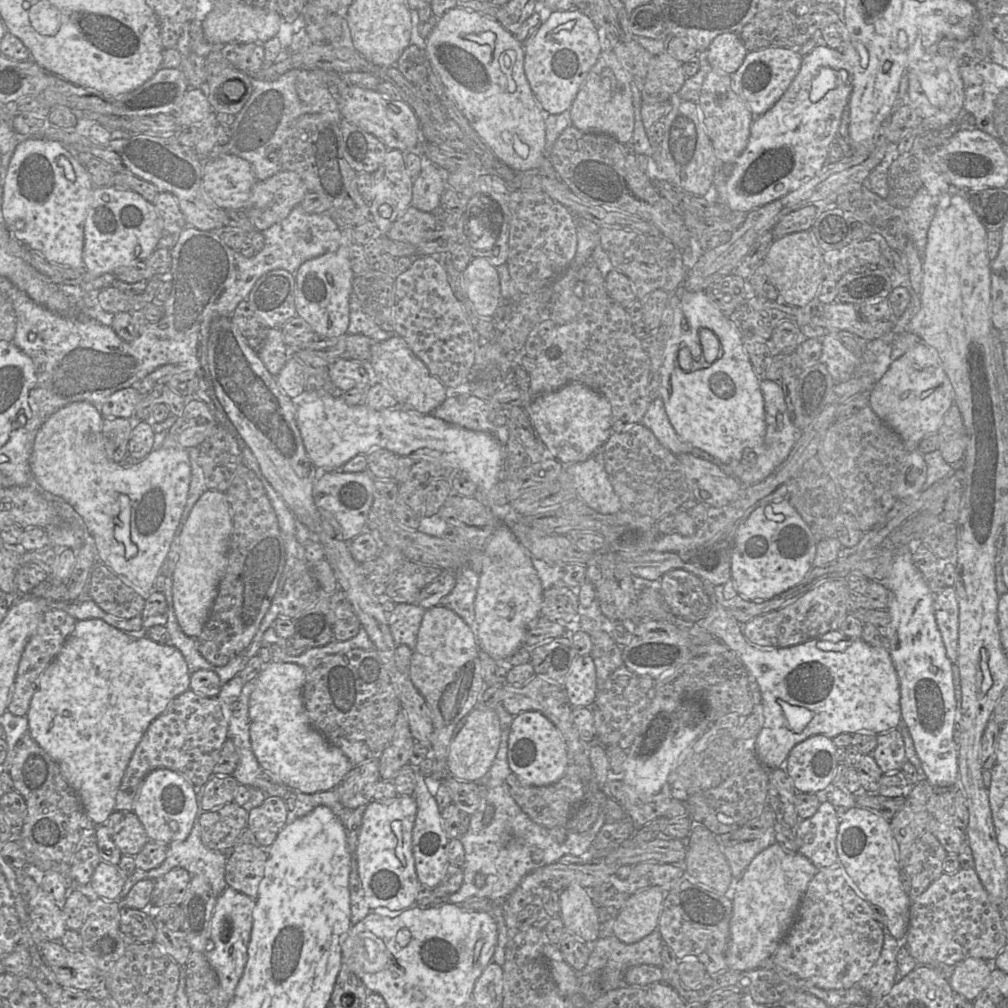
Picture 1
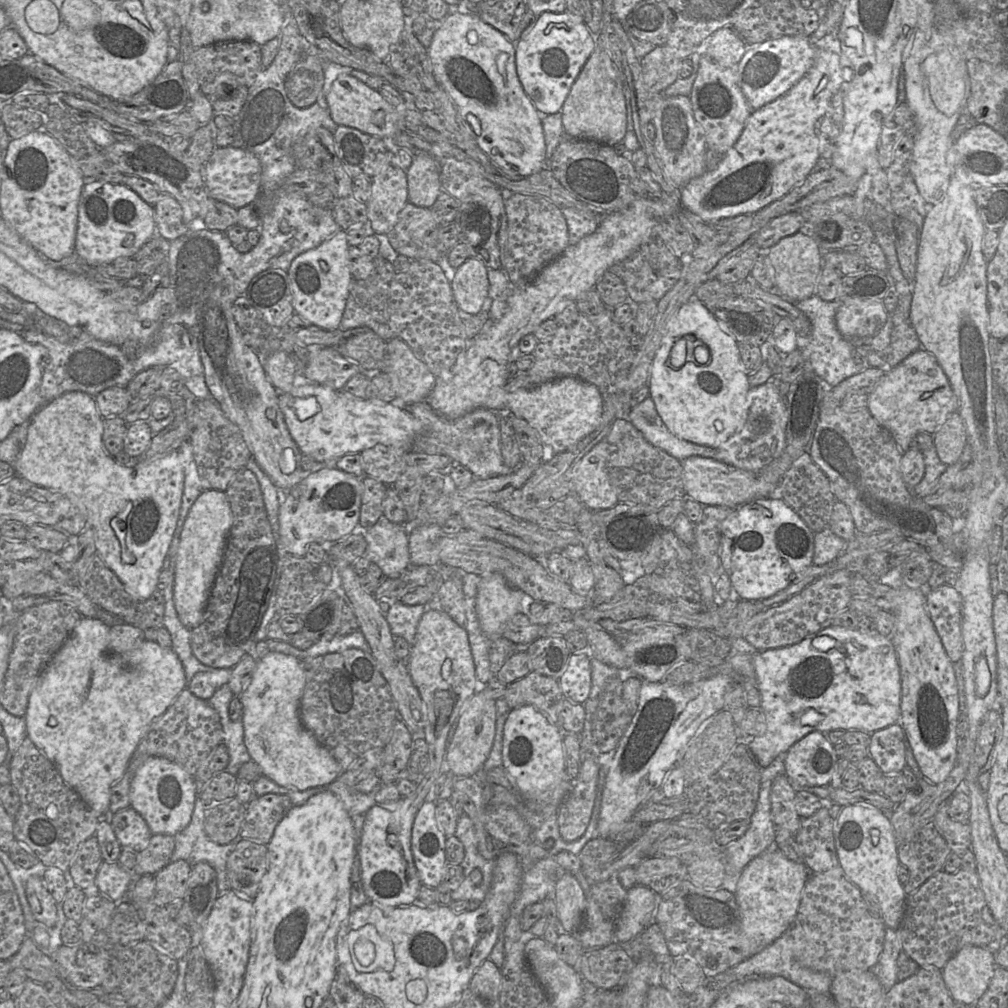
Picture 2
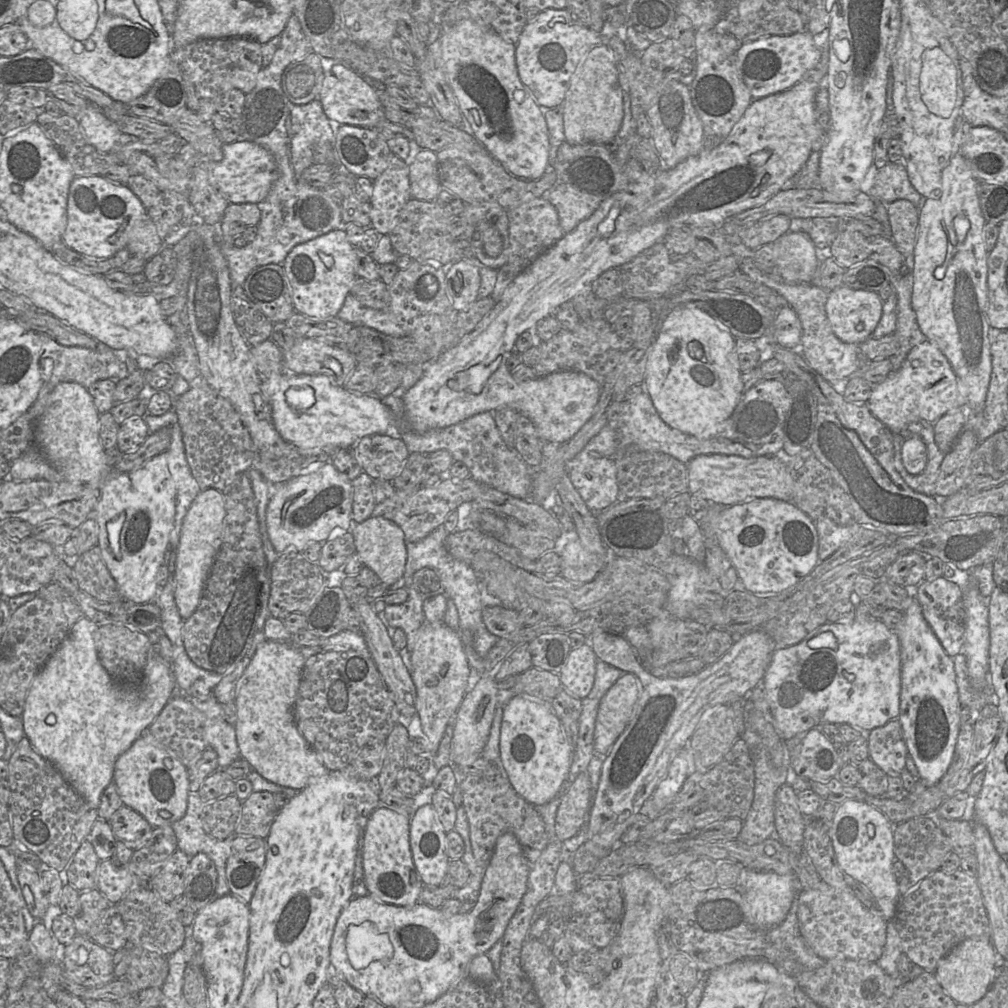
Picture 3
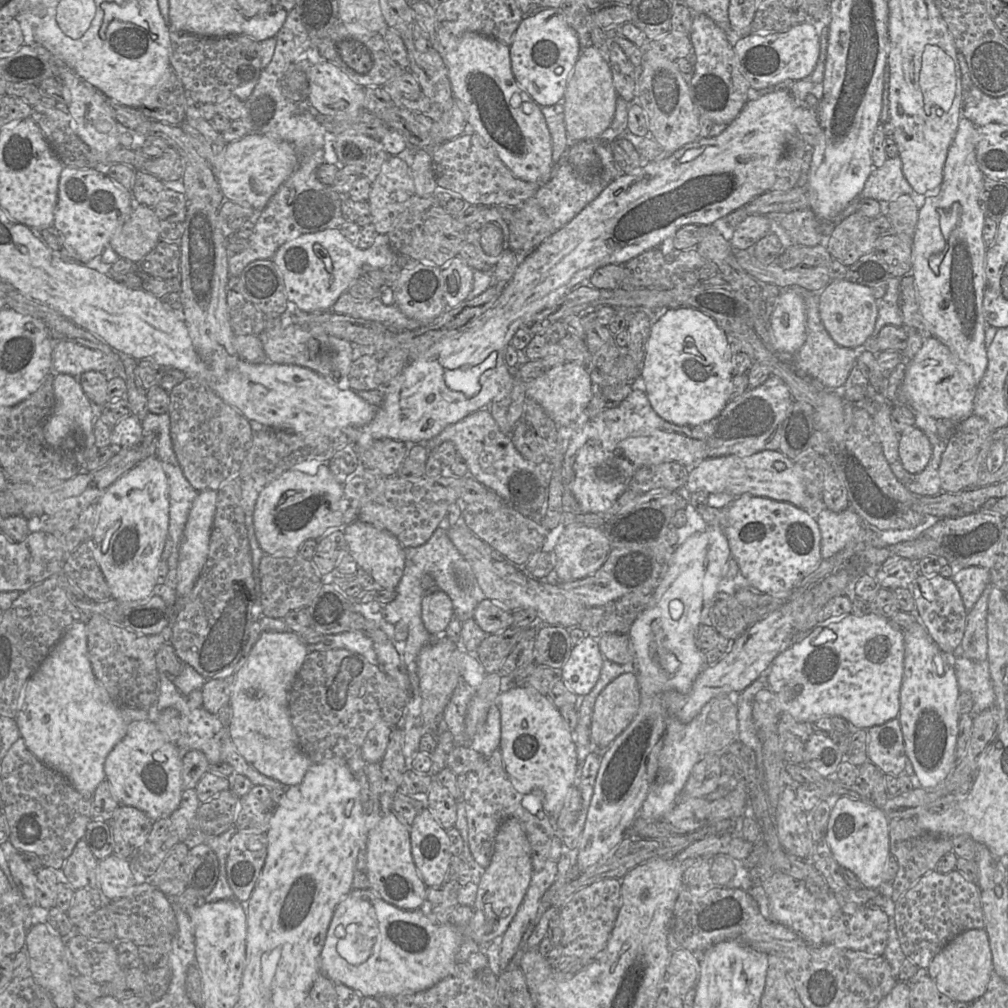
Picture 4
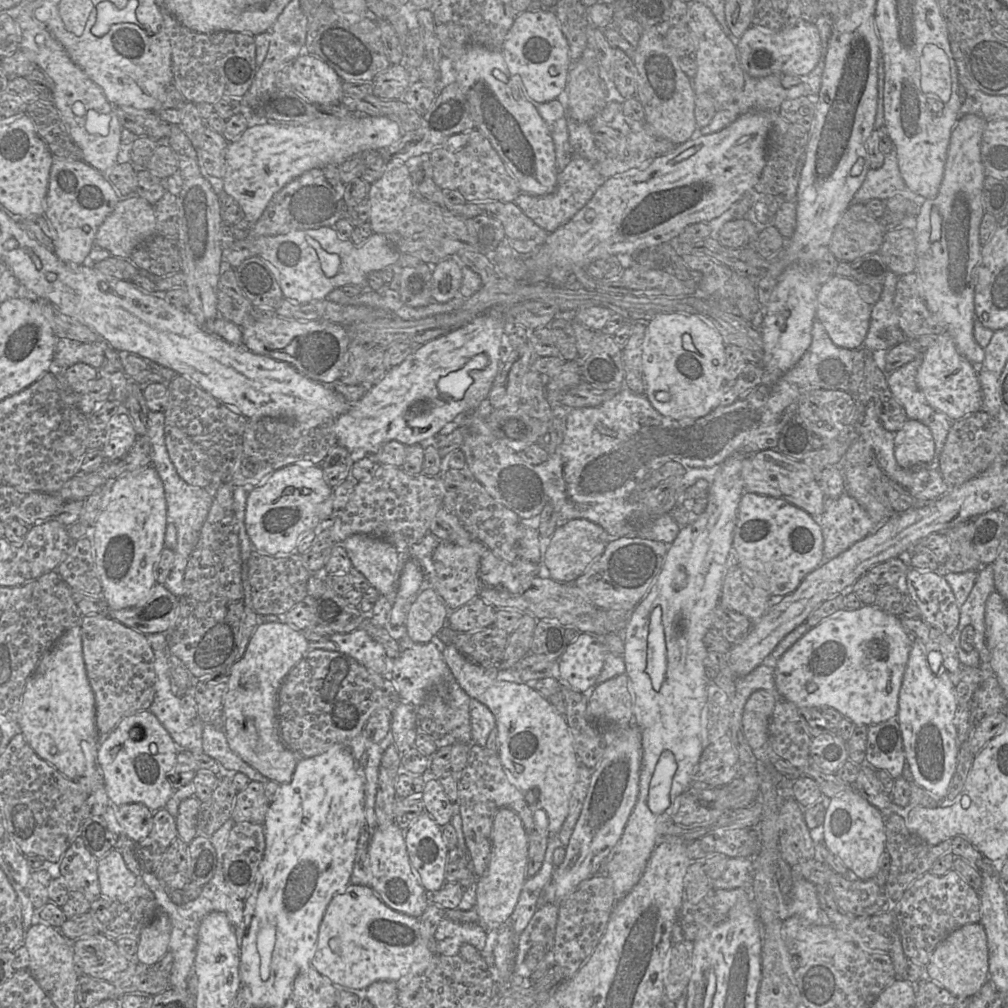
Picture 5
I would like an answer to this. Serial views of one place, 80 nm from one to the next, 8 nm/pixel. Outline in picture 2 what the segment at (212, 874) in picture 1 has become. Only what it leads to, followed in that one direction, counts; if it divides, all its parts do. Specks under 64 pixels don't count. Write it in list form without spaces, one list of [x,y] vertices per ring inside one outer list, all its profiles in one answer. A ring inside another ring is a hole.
[[[199,796],[186,828],[174,835],[175,849],[170,861],[185,860],[191,866],[198,862],[210,864],[217,876],[219,894],[231,890],[227,879],[227,860],[236,841],[220,845],[209,839],[204,828],[204,804]]]

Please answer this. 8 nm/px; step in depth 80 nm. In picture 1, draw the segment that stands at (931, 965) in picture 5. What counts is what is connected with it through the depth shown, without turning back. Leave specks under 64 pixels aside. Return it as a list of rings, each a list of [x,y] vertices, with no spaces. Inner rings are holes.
[[[966,958],[954,966],[949,984],[956,994],[973,1002],[989,985],[993,964],[980,958]]]

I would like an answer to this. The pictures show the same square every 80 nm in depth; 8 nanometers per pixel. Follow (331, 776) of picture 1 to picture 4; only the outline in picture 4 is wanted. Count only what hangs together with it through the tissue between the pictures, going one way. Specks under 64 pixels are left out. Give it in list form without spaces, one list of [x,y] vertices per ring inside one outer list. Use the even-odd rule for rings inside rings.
[[[292,631],[262,632],[246,662],[235,674],[229,702],[233,715],[228,730],[238,751],[260,773],[285,786],[300,784],[312,764],[300,748],[298,736],[291,724],[288,701],[293,681],[308,654],[306,646]]]

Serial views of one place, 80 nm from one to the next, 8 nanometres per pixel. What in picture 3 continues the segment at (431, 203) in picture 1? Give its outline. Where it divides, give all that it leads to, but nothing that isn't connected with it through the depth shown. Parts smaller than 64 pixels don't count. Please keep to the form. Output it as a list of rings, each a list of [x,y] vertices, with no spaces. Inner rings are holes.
[[[414,140],[409,142],[409,147],[405,163],[409,166],[411,196],[421,201],[435,201],[441,190],[436,154],[421,149]]]

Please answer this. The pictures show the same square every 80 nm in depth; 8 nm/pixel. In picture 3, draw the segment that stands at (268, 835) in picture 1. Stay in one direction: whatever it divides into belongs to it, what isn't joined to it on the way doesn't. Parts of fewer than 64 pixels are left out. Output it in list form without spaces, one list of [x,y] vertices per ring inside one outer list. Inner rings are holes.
[[[253,791],[242,801],[241,814],[235,827],[235,833],[266,840],[279,809],[273,793]]]

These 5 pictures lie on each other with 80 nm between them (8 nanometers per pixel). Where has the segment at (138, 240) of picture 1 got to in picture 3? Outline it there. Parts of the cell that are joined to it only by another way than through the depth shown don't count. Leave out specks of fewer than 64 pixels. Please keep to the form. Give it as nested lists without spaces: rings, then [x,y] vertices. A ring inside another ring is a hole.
[[[100,175],[75,176],[69,188],[67,225],[62,240],[87,257],[111,258],[126,247],[129,233],[146,217],[147,209],[127,185],[116,184]]]

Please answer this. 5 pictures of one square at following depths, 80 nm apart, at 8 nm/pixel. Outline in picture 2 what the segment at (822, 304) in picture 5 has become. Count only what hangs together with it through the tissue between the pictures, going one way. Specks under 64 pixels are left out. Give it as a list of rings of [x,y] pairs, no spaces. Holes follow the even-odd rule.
[[[841,297],[835,321],[844,338],[860,338],[874,335],[888,317],[883,300]]]

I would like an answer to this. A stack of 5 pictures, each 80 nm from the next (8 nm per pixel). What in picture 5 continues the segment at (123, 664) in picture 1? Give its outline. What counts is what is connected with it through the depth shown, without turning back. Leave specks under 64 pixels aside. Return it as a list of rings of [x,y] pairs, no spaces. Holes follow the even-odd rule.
[[[80,625],[68,629],[41,658],[23,693],[19,726],[35,753],[70,780],[78,780],[98,757],[95,701],[82,651]]]

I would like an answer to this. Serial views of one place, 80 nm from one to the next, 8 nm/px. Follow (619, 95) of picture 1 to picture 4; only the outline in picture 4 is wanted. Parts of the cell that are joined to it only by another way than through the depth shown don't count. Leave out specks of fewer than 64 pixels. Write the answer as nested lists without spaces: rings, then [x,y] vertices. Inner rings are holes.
[[[596,47],[584,48],[571,73],[562,101],[566,133],[570,143],[593,141],[598,138],[613,121],[617,98],[609,62]]]

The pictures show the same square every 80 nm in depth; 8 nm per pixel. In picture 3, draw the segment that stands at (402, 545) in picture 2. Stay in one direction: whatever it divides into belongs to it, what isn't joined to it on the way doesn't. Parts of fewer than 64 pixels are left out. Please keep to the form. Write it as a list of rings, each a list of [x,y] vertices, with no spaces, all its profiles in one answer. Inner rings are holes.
[[[372,516],[352,529],[356,555],[365,567],[376,573],[381,583],[391,587],[404,575],[407,561],[407,546],[402,529],[382,516]]]

